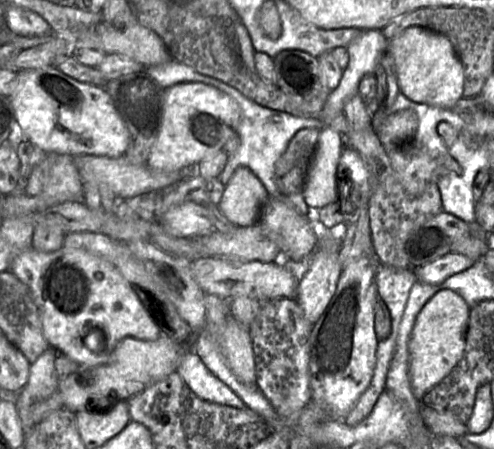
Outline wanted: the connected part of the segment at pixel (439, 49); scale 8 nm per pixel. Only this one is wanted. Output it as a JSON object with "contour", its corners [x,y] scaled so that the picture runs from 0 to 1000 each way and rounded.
{"contour":[[[850,58],[824,60],[787,87],[781,120],[794,134],[810,205],[832,225],[913,245],[937,218],[939,151],[897,76]]]}

